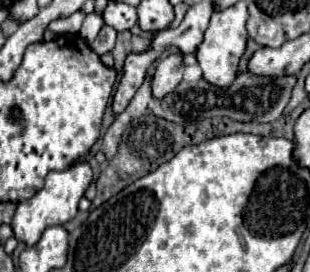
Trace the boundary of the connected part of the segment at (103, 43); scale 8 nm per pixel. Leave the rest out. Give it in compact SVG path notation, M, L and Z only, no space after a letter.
M103 25L101 33L99 33L99 36L95 39L95 43L91 44L93 51L95 51L99 57L105 55L105 53L109 53L109 51L113 49L113 45L115 45L115 37L117 37L117 31L115 31L113 27L109 27L109 25Z

